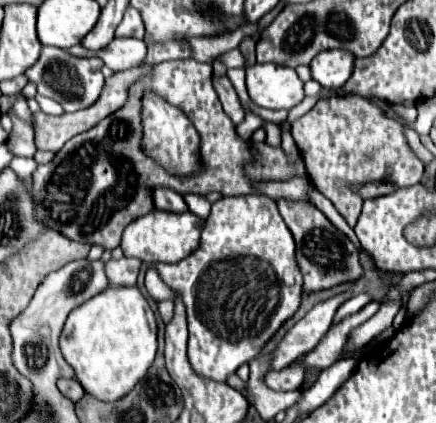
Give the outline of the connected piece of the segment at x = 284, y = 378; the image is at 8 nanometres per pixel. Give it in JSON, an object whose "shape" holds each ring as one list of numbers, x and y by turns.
{"shape":[[298,361,293,362,291,365,279,371,269,371,264,376,265,384,269,388,279,392,299,389,305,379,305,370,298,364]]}

